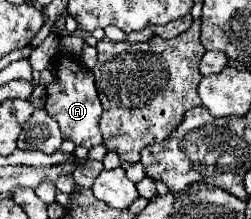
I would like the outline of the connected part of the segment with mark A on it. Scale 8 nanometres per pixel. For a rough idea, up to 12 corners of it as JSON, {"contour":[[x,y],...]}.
{"contour":[[62,56],[44,110],[76,146],[102,144],[92,70]]}

